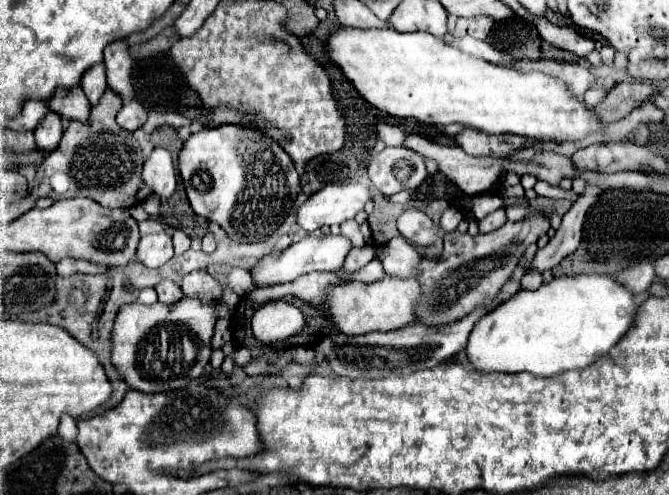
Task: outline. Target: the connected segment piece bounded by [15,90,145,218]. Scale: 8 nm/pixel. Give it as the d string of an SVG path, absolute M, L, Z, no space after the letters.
M107 90L99 104L91 108L87 122L69 122L59 148L45 156L37 170L35 186L31 192L15 202L15 218L27 212L37 198L91 198L105 208L131 208L141 204L139 192L145 188L141 178L143 152L131 132L117 126L115 116L123 102L119 94Z

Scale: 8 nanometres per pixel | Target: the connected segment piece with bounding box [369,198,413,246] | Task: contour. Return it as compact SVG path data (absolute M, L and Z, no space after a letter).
M385 198L383 200L377 200L375 210L369 216L369 224L371 224L371 230L373 230L373 240L375 240L377 246L383 246L391 238L399 236L395 220L407 208L413 208L413 202L409 202L409 204L391 204Z

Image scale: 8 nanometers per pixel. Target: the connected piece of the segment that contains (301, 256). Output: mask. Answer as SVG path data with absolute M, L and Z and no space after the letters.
M307 234L299 242L285 248L279 258L265 256L263 260L259 260L259 264L251 270L251 274L253 274L253 280L255 280L257 288L283 284L283 282L293 282L301 274L307 274L307 272L313 272L313 270L339 270L343 266L343 262L345 262L347 254L351 252L351 248L353 248L351 240L341 236L341 234L337 234L337 236L333 236L333 234L329 234L329 236Z

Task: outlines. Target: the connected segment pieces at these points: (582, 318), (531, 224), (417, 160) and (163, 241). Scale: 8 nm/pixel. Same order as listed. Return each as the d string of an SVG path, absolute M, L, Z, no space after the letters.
M579 274L553 278L549 284L541 284L539 290L519 290L515 296L503 302L499 310L493 310L481 318L479 326L471 332L467 342L467 356L479 372L529 372L539 378L563 374L567 370L583 370L605 356L633 326L637 318L635 294L607 274Z
M531 212L521 222L507 222L499 230L491 234L479 234L477 238L449 232L443 242L441 258L423 260L421 264L419 280L423 282L423 302L419 302L419 322L427 322L429 326L455 322L463 318L463 314L469 314L475 306L491 302L499 294L501 286L509 280L525 248L545 236L549 228L551 224L545 214Z
M385 148L369 162L369 178L375 188L385 194L397 194L399 190L415 190L427 176L425 160L417 152L401 148Z
M167 232L141 236L139 248L137 248L137 256L139 256L139 260L141 260L145 266L149 266L149 268L159 268L159 266L163 266L163 264L173 256L171 236L169 236Z

